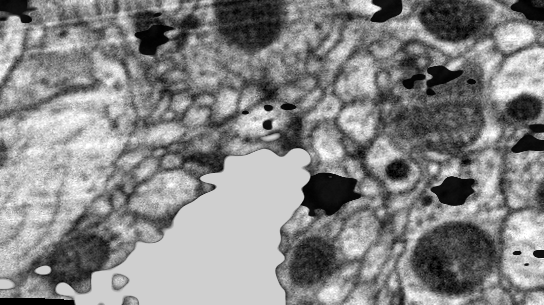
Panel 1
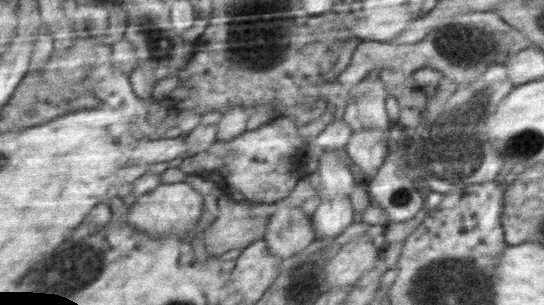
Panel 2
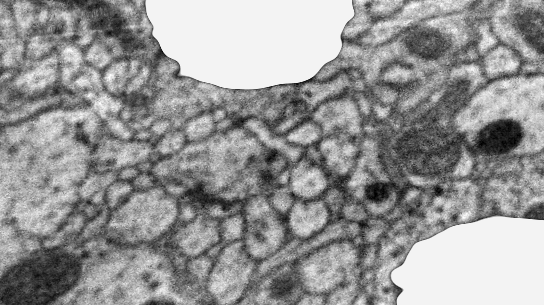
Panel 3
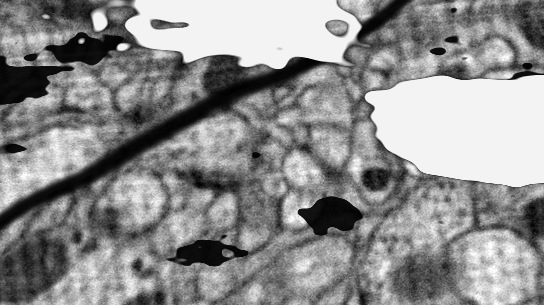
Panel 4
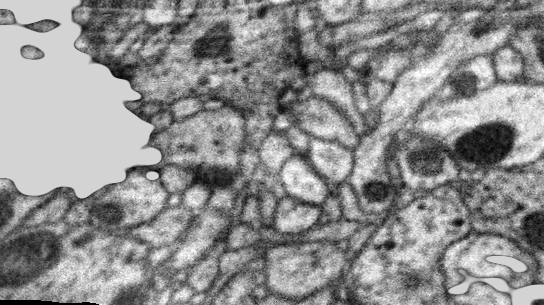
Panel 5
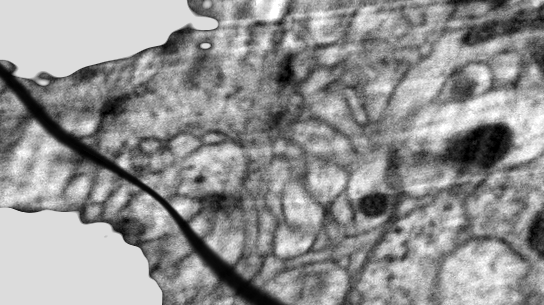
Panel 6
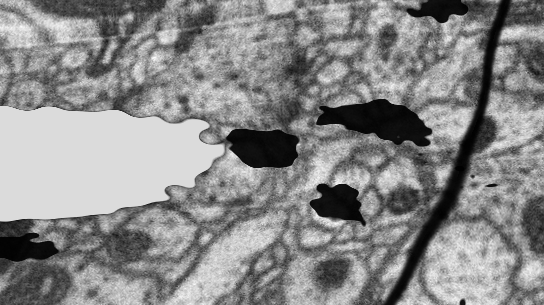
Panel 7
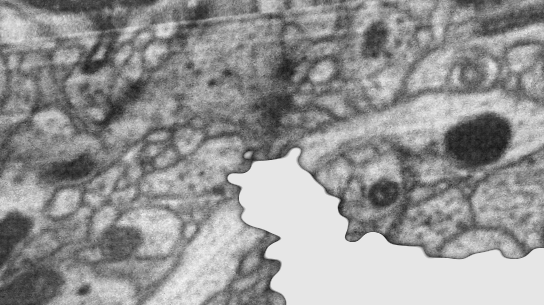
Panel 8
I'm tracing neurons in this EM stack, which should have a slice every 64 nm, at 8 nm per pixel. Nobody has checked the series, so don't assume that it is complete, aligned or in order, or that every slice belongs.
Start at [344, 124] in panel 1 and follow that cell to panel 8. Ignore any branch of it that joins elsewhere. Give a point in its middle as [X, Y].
[334, 179]

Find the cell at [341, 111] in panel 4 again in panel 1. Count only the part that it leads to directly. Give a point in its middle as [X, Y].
[357, 79]

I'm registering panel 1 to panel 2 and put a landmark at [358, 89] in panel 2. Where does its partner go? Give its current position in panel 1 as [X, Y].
[348, 64]

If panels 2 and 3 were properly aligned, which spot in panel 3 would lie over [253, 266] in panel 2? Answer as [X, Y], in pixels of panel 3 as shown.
[232, 265]

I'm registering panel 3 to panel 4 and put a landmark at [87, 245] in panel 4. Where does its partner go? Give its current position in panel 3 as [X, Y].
[96, 260]

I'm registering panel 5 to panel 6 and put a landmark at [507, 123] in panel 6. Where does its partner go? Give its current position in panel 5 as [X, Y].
[509, 122]

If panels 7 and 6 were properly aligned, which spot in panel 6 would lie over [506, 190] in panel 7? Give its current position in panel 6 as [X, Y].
[517, 209]

